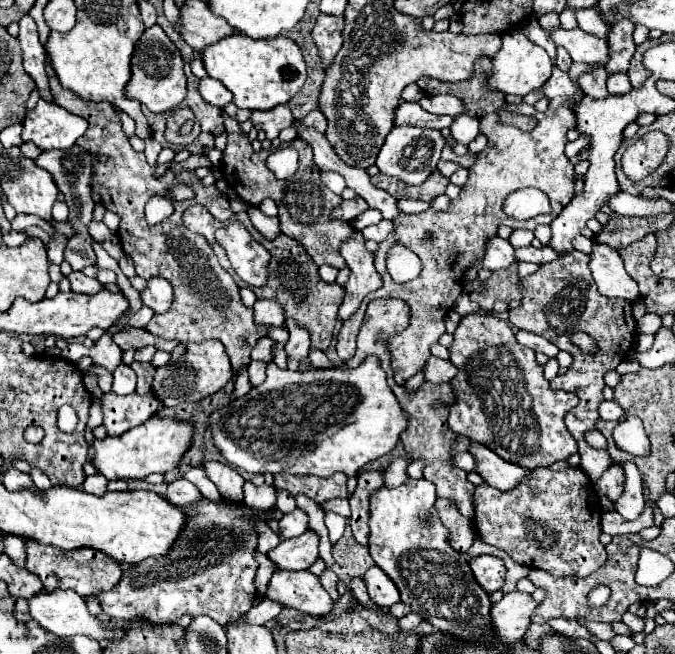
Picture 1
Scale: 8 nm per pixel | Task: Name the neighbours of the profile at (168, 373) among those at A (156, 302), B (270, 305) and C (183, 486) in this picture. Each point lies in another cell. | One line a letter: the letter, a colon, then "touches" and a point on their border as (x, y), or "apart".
A: apart
B: apart
C: apart

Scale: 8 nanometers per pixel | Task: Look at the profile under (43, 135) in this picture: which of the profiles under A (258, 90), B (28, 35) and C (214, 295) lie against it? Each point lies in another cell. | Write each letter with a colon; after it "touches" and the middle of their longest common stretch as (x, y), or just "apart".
A: apart
B: touches (46, 100)
C: touches (75, 115)

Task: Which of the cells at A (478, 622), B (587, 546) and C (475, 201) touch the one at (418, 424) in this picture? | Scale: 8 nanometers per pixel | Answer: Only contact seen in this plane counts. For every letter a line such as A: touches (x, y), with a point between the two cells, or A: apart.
A: touches (433, 483)
B: touches (473, 504)
C: touches (396, 383)

